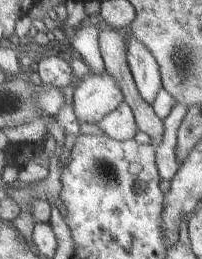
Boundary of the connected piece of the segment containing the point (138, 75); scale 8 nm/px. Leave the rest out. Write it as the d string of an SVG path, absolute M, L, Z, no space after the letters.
M133 35L128 39L127 60L143 98L152 105L163 79L158 60L142 41Z

